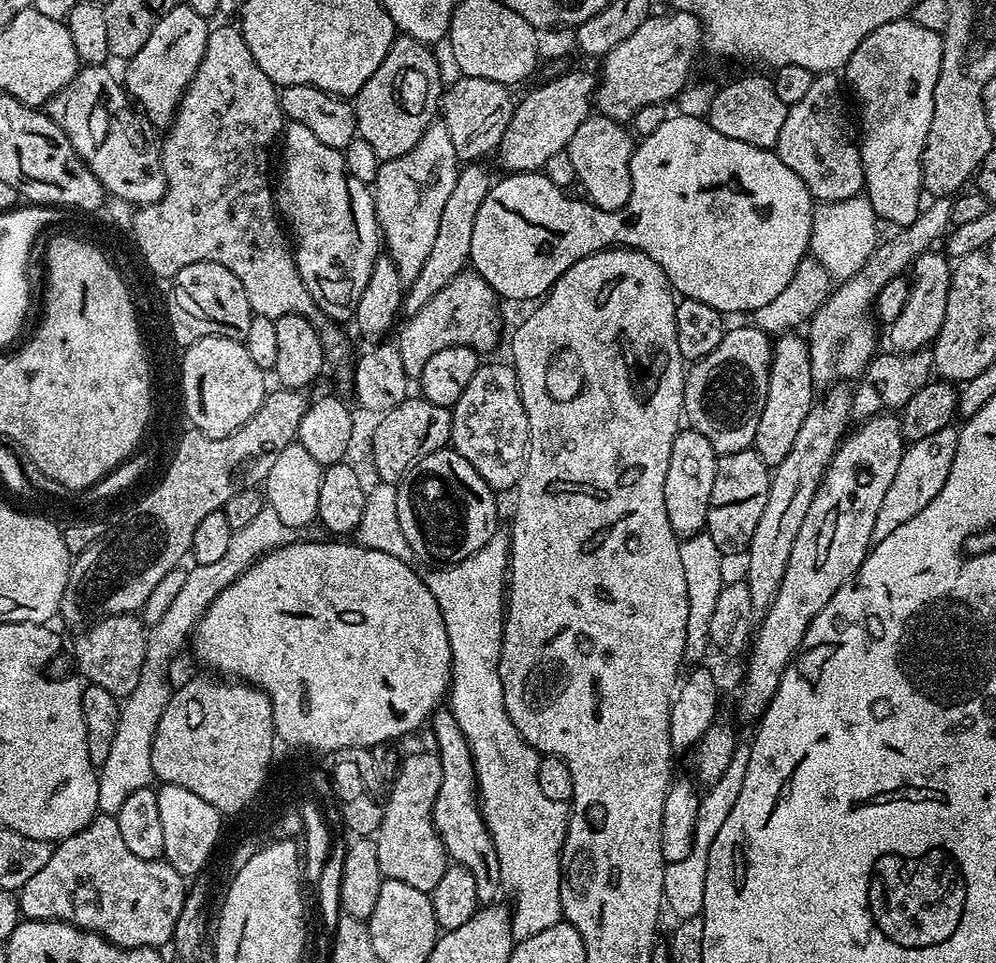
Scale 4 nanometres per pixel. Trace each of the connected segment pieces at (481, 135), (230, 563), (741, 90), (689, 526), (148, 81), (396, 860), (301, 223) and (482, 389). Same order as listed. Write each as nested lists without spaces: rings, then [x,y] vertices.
[[[460,76],[456,81],[447,85],[446,91],[442,97],[442,119],[446,130],[450,130],[450,142],[454,142],[457,161],[476,162],[487,152],[495,153],[500,147],[502,134],[506,134],[506,126],[510,126],[512,109],[514,107],[514,96],[510,93],[509,85],[490,82],[490,78],[470,78],[469,76]]]
[[[269,507],[259,512],[242,530],[233,532],[230,547],[225,550],[221,560],[209,564],[193,563],[188,568],[186,582],[174,602],[162,614],[157,624],[147,629],[146,654],[142,662],[142,670],[138,674],[138,686],[129,696],[123,697],[118,718],[118,731],[114,734],[114,742],[110,745],[110,754],[106,762],[98,769],[98,809],[104,814],[114,814],[134,794],[134,790],[142,790],[153,783],[150,750],[154,742],[154,730],[158,726],[158,718],[162,718],[162,710],[166,710],[166,702],[172,697],[174,684],[168,681],[168,667],[180,646],[189,641],[190,633],[195,629],[197,621],[204,612],[254,561],[268,552],[273,552],[284,544],[293,543],[294,529],[286,526],[278,514]]]
[[[767,75],[744,76],[741,80],[730,81],[725,88],[717,87],[713,91],[706,119],[718,134],[726,134],[726,138],[738,138],[738,142],[772,150],[778,142],[778,134],[782,134],[782,122],[786,122],[787,113],[788,105],[778,98]]]
[[[681,430],[674,438],[674,446],[670,450],[670,466],[666,466],[666,518],[670,518],[670,526],[677,537],[685,538],[705,531],[708,522],[708,507],[710,506],[710,489],[714,486],[714,470],[718,457],[714,446],[710,446],[707,438],[691,430]]]
[[[187,2],[163,13],[153,23],[150,38],[146,38],[146,46],[142,46],[142,50],[138,50],[138,54],[127,61],[125,68],[128,69],[124,76],[122,72],[122,83],[129,97],[137,105],[152,104],[156,100],[156,88],[187,88],[188,81],[196,73],[196,68],[204,56],[209,31],[209,21],[194,14]]]
[[[416,752],[401,759],[400,772],[390,785],[392,793],[389,791],[383,801],[384,813],[374,839],[378,866],[385,878],[406,882],[414,890],[431,894],[448,868],[450,857],[432,825],[434,798],[438,798],[438,786],[442,786],[442,766],[439,756],[428,752]]]
[[[289,123],[282,133],[283,144],[284,169],[280,180],[278,176],[274,199],[283,223],[290,229],[300,276],[327,319],[351,321],[358,298],[370,282],[370,270],[382,252],[373,189],[350,174],[341,149],[318,142],[308,127]]]
[[[481,363],[480,369],[470,378],[462,398],[452,407],[451,447],[497,493],[515,489],[524,473],[524,462],[528,458],[528,419],[522,406],[516,370],[511,363]]]

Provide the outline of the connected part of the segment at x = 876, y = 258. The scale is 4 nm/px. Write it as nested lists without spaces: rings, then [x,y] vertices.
[[[937,196],[928,202],[932,204],[925,203],[918,219],[910,222],[910,226],[893,231],[889,240],[881,239],[865,265],[848,280],[837,283],[828,293],[828,299],[813,313],[806,324],[806,339],[810,374],[817,389],[827,390],[833,384],[855,381],[877,355],[878,324],[873,316],[876,295],[884,289],[886,282],[890,282],[890,278],[907,273],[912,261],[929,251],[935,240],[943,241],[947,237],[953,227],[952,202],[952,196]]]

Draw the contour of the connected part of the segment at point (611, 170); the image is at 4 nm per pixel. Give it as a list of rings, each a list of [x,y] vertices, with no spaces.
[[[590,114],[582,126],[574,130],[574,138],[570,138],[566,151],[570,154],[579,187],[588,191],[587,199],[596,207],[613,212],[626,206],[626,198],[630,198],[630,158],[633,147],[633,133],[621,121],[611,120],[608,116]]]

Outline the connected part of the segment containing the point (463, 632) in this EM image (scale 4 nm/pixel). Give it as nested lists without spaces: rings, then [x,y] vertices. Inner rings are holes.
[[[496,531],[474,554],[451,566],[436,566],[432,573],[424,576],[438,610],[442,610],[442,622],[446,622],[446,638],[450,638],[452,655],[452,683],[446,697],[446,707],[454,714],[458,728],[470,746],[476,771],[476,787],[480,798],[480,813],[484,815],[494,850],[498,850],[501,885],[512,895],[512,935],[517,941],[530,938],[541,930],[561,923],[562,902],[560,901],[560,851],[568,829],[568,804],[550,802],[538,786],[538,766],[541,753],[531,748],[524,735],[510,722],[506,710],[506,698],[500,677],[500,655],[504,637],[506,615],[506,585],[510,575],[510,540],[503,531]]]

